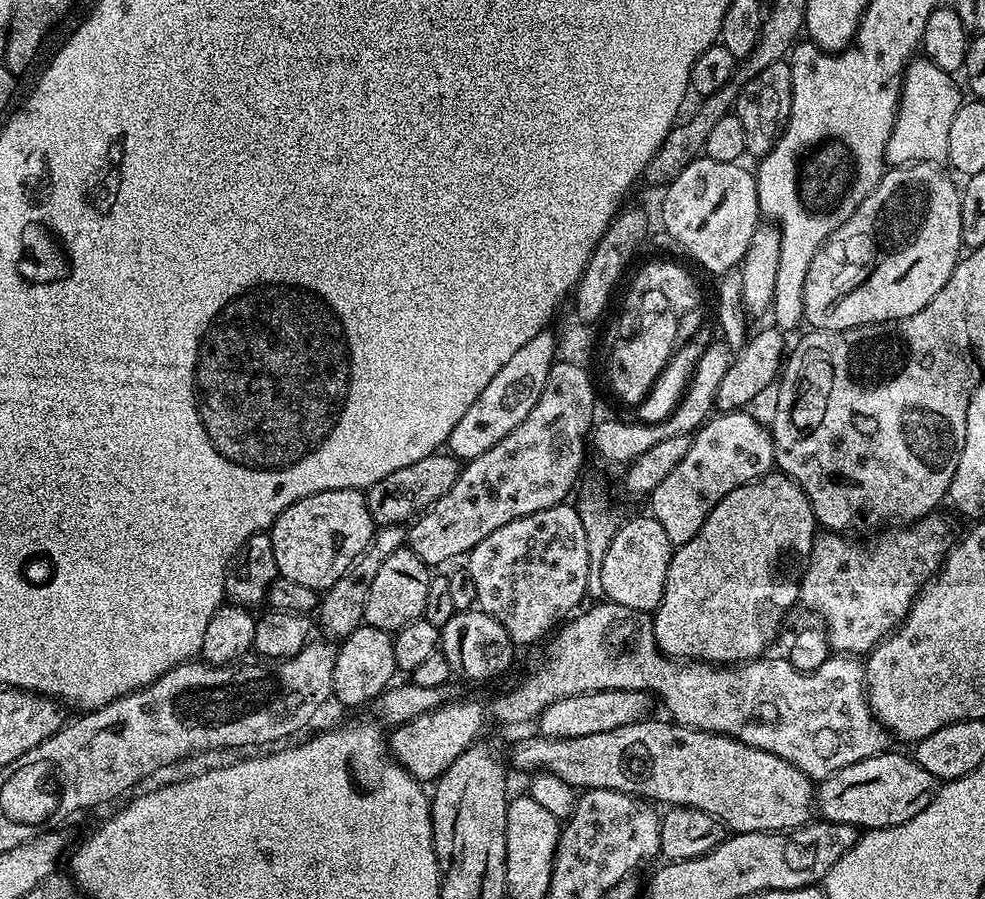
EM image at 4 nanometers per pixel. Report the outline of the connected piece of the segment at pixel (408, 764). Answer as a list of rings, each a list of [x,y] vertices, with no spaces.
[[[464,700],[461,704],[445,702],[432,712],[422,714],[405,724],[395,725],[390,732],[392,759],[416,780],[435,782],[451,766],[454,758],[461,756],[466,749],[477,743],[480,727],[484,724],[486,708],[478,701]]]

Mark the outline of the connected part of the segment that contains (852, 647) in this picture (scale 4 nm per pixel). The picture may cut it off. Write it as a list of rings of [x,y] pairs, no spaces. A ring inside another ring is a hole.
[[[940,514],[921,516],[919,520],[911,521],[907,526],[889,527],[881,531],[876,538],[873,544],[859,544],[856,541],[859,539],[849,538],[844,534],[820,534],[812,541],[812,551],[807,557],[808,569],[804,572],[804,581],[801,582],[800,588],[798,584],[798,600],[824,619],[822,627],[828,633],[828,642],[833,653],[867,654],[888,633],[896,631],[900,623],[908,617],[908,611],[920,595],[920,589],[944,565],[948,551],[954,543],[952,528]]]

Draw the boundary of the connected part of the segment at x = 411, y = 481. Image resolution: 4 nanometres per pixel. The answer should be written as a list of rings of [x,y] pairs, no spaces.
[[[433,454],[410,466],[402,466],[402,470],[394,470],[394,474],[386,474],[382,482],[374,482],[374,486],[366,489],[368,509],[377,526],[385,524],[404,526],[415,521],[418,514],[427,512],[429,506],[438,502],[438,498],[442,498],[442,494],[446,494],[446,490],[454,486],[462,467],[461,461],[451,454],[440,455]]]

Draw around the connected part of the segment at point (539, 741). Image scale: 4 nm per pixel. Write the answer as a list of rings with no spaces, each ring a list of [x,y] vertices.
[[[645,718],[633,724],[618,726],[614,730],[602,730],[602,734],[586,734],[578,738],[552,740],[549,736],[533,734],[513,746],[512,764],[518,771],[527,774],[550,772],[575,790],[605,788],[626,792],[629,796],[643,798],[648,802],[661,800],[664,806],[697,808],[713,816],[733,833],[788,832],[813,819],[813,781],[790,762],[717,732],[687,728],[668,718],[652,719]]]

